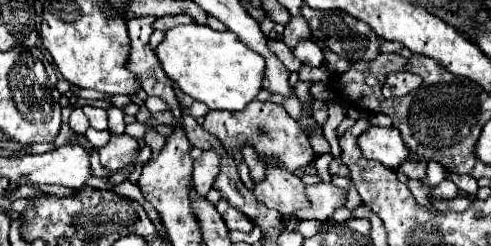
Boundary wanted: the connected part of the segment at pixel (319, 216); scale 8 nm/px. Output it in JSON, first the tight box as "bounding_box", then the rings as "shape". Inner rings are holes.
{"bounding_box":[297,183,347,221],"shape":[[[333,183],[309,185],[307,193],[309,193],[311,207],[301,209],[301,213],[297,213],[297,217],[301,217],[301,219],[317,219],[317,221],[331,219],[333,211],[343,207],[347,201],[347,191]]]}

